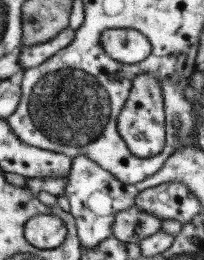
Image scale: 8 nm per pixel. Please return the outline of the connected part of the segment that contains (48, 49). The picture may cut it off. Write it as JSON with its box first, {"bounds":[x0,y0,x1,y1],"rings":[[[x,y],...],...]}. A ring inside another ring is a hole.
{"bounds":[20,28,74,70],"rings":[[[64,28],[62,32],[58,32],[58,36],[54,36],[52,40],[44,42],[44,44],[38,44],[34,48],[20,46],[20,66],[24,70],[36,68],[38,64],[44,64],[48,58],[52,58],[56,52],[66,48],[72,40],[74,40],[74,32],[70,28]]]}

